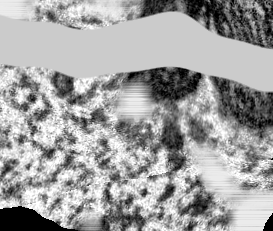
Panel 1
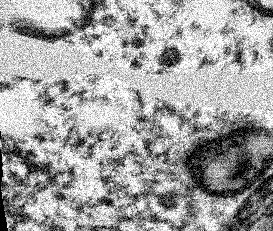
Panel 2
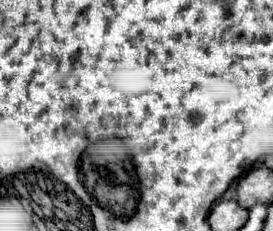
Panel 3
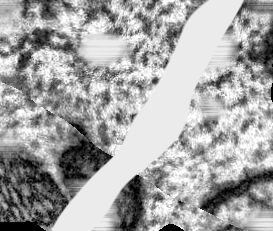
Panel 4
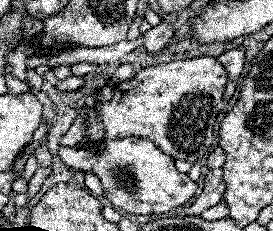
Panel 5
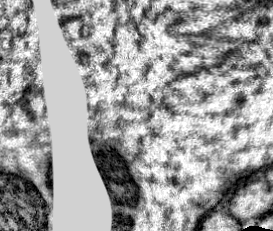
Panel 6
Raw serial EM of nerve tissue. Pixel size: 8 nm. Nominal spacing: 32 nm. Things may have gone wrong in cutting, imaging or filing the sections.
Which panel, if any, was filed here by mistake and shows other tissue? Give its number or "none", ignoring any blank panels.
5

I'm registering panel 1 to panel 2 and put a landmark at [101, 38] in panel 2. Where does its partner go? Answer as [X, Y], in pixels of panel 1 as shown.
[12, 126]

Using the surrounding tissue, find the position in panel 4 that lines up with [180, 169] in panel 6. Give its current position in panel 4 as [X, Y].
[165, 178]

